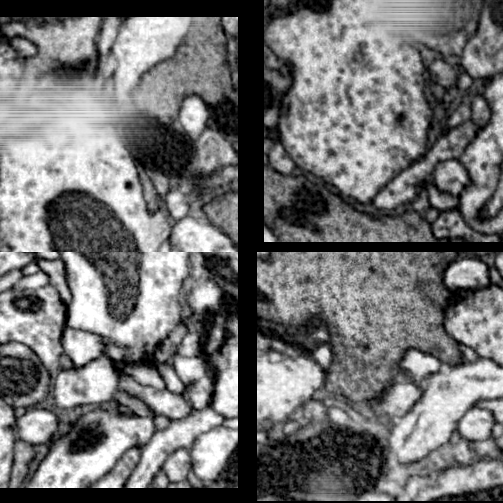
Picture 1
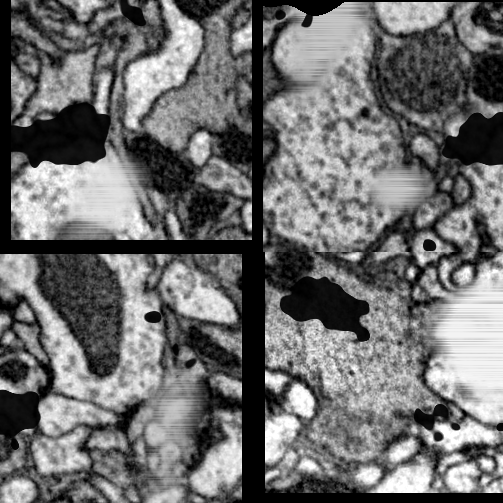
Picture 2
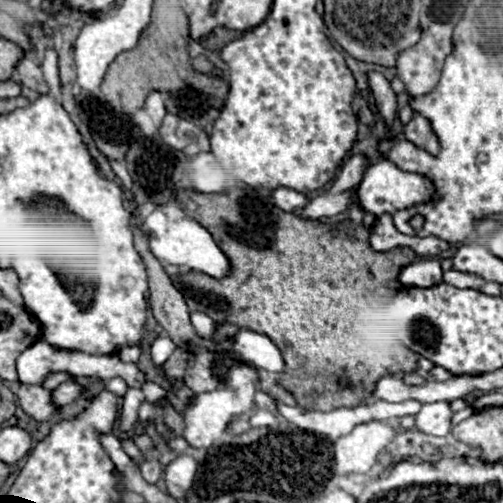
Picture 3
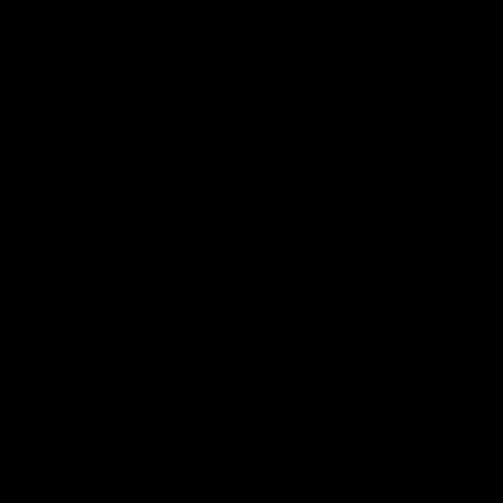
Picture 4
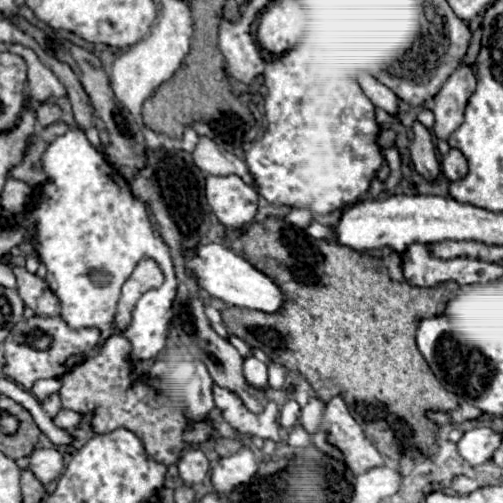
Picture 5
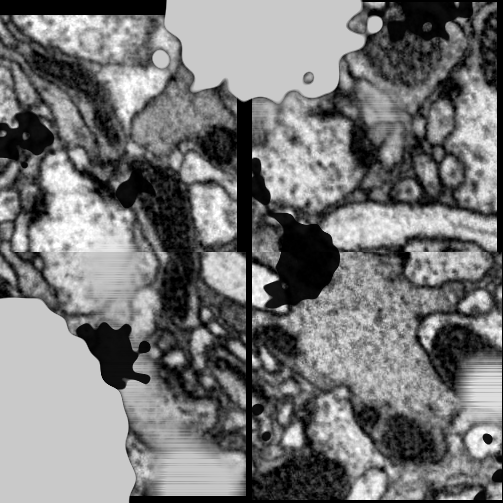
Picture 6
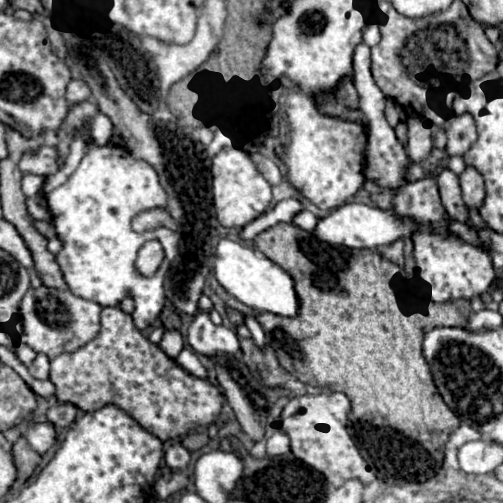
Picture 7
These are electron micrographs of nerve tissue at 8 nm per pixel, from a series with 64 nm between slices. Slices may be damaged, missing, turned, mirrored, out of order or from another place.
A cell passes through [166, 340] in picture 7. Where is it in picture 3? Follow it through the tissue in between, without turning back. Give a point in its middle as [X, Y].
[161, 349]

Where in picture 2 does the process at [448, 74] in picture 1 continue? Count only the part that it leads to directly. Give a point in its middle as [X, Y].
[422, 145]

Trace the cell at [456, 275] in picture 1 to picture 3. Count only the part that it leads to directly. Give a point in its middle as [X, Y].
[426, 273]

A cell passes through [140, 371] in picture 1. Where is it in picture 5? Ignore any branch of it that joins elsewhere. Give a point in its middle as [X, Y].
[67, 419]

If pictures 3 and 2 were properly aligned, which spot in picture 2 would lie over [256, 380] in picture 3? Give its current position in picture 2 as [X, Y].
[293, 429]

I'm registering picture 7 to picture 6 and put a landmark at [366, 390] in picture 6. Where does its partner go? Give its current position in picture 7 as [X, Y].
[358, 396]

